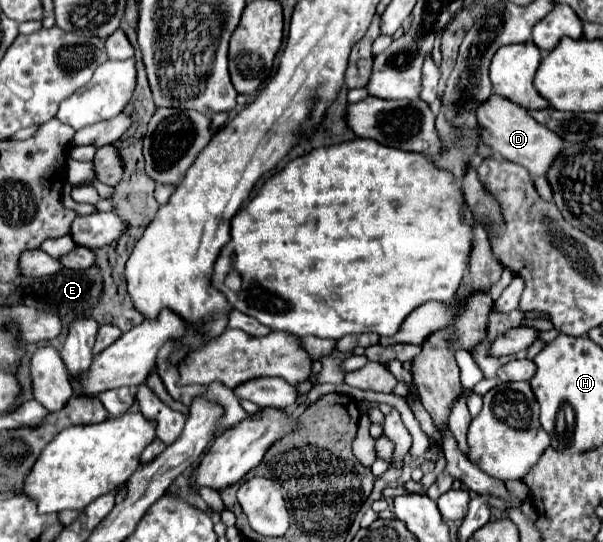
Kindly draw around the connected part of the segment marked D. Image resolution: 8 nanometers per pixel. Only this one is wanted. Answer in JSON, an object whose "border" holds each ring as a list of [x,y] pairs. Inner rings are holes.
{"border":[[[493,94],[481,108],[479,108],[479,124],[481,124],[481,138],[487,146],[493,148],[495,154],[527,168],[531,174],[541,176],[545,174],[551,164],[555,162],[555,158],[563,152],[565,142],[563,138],[559,138],[559,134],[551,132],[547,126],[539,124],[533,116],[529,116],[529,112],[525,108],[521,108],[519,104],[513,104],[507,98],[501,98],[497,94]]]}

